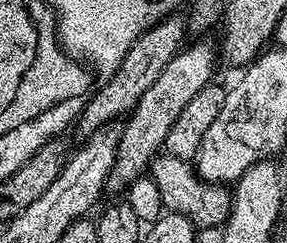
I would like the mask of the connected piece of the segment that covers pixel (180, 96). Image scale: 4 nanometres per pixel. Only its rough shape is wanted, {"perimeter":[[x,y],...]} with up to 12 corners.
{"perimeter":[[182,48],[128,114],[108,179],[124,190],[210,84],[215,49]]}

